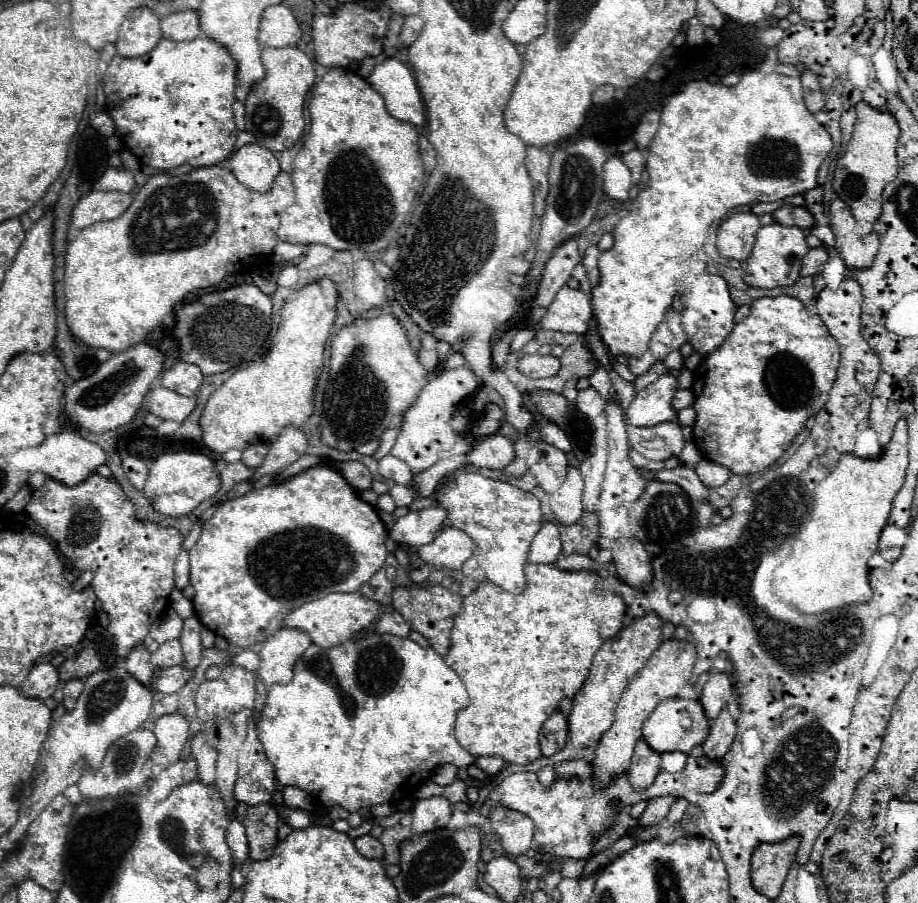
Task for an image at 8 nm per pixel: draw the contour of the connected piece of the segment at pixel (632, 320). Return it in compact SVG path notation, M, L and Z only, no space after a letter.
M748 71L740 77L740 81L732 87L720 85L720 83L708 83L708 81L688 81L682 89L673 93L666 99L664 107L660 111L646 111L644 115L634 115L633 121L637 125L630 136L636 143L637 148L642 151L646 159L646 171L648 171L648 187L640 191L640 195L630 203L630 213L618 221L616 229L614 229L614 247L610 251L602 251L600 255L600 285L592 289L592 309L594 315L598 317L598 331L600 337L604 341L604 345L608 347L608 351L618 357L618 355L634 355L640 357L646 349L648 349L648 341L650 335L654 333L654 329L658 327L658 323L664 319L664 313L672 307L672 299L678 291L678 283L680 279L684 279L682 273L682 263L694 255L698 255L698 251L702 251L708 229L712 223L718 223L722 217L726 217L730 211L734 211L736 207L748 205L748 203L757 202L774 202L784 200L784 197L792 197L806 193L810 189L816 187L816 173L818 167L822 165L822 161L826 159L826 155L832 149L832 139L830 133L826 131L824 125L820 125L814 115L806 109L804 105L804 93L802 93L802 83L798 77L788 77L788 75L780 75L780 73L762 73L762 71Z

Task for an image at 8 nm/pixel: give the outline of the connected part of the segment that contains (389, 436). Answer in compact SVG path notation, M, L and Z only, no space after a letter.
M398 425L398 427L390 427L390 429L386 429L386 431L382 433L382 437L380 437L380 447L378 447L376 455L374 455L376 459L382 459L384 455L390 453L390 449L392 449L398 433L400 433L400 425Z

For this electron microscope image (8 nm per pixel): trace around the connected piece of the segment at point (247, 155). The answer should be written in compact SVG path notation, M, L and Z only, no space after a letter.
M250 143L234 151L228 159L228 167L244 187L258 193L270 191L276 175L280 173L274 153L258 143Z

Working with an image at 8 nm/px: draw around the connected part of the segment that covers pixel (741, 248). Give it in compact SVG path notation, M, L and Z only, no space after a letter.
M734 213L722 221L716 231L716 249L728 259L748 259L752 253L756 231L760 229L760 219L754 213Z

